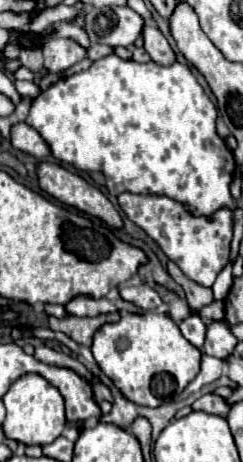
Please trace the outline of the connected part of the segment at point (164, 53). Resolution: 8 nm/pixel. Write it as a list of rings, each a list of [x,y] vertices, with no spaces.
[[[144,24],[142,28],[142,40],[144,40],[144,48],[148,50],[150,58],[156,62],[156,64],[172,64],[176,60],[168,40],[162,36],[162,32],[158,30],[156,24]]]

